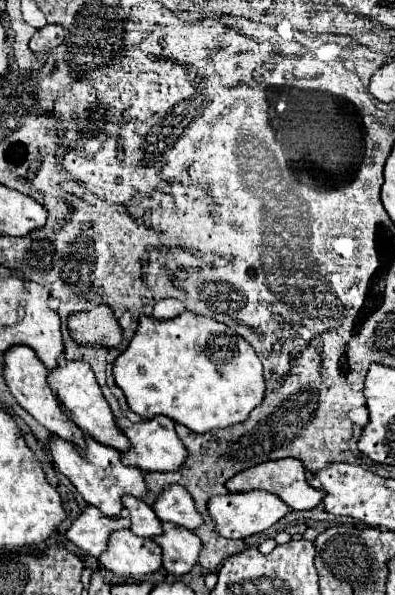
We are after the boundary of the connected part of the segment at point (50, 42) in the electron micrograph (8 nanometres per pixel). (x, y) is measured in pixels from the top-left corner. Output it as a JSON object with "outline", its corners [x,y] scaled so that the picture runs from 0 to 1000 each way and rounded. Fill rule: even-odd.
{"outline":[[[116,40],[81,61],[76,81],[86,87],[111,87],[142,81],[157,67],[162,67],[162,47],[152,47],[152,40]]]}

